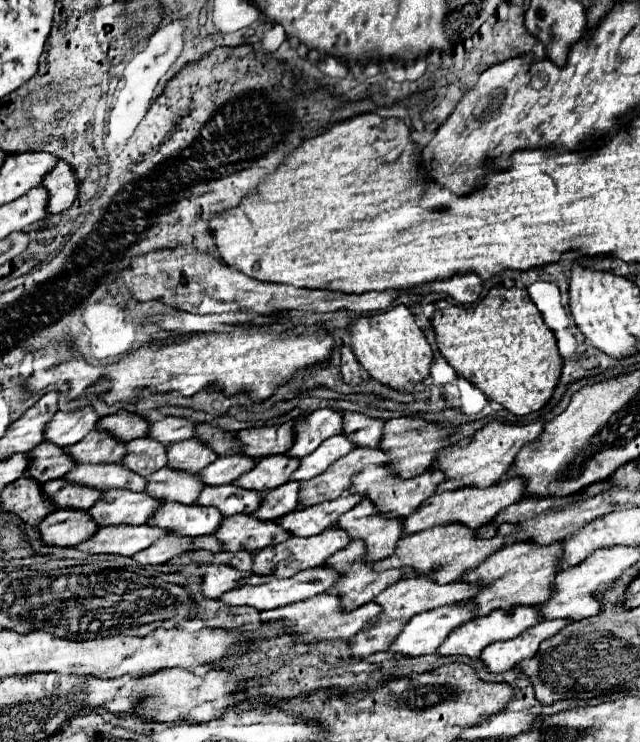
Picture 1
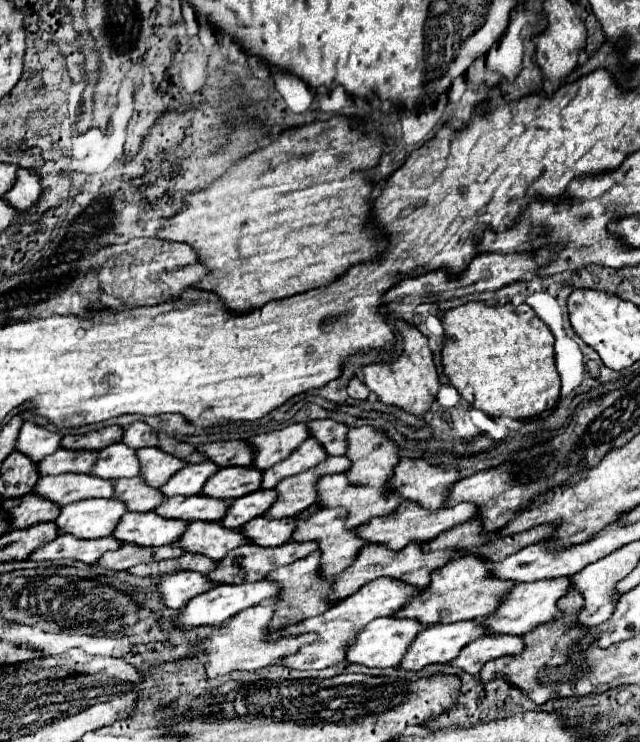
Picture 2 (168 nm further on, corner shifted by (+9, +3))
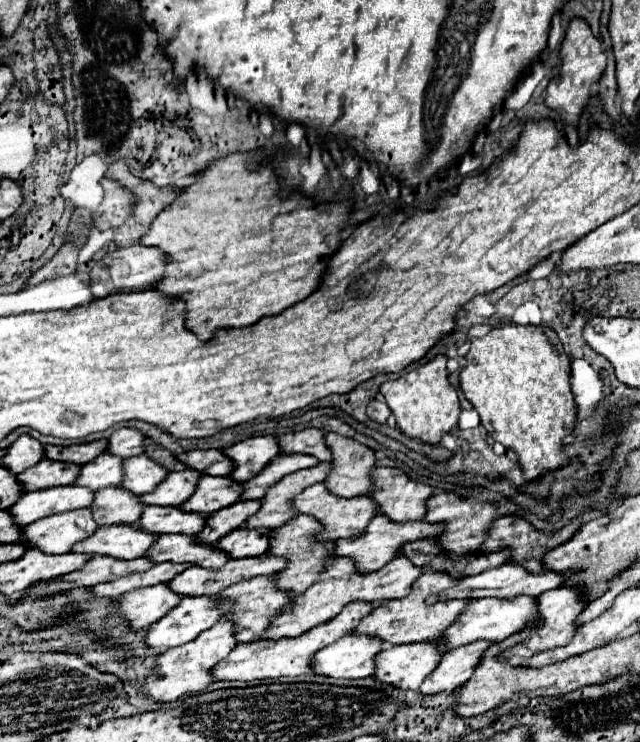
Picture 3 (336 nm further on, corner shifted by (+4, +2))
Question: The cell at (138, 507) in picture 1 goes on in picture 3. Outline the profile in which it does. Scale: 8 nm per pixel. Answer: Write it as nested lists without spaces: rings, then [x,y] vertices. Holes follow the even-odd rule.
[[[77,509],[49,515],[37,523],[31,523],[29,527],[21,529],[19,543],[29,549],[39,549],[47,555],[59,555],[69,553],[73,543],[87,539],[93,535],[93,531],[97,531],[97,523],[93,521],[91,511]]]

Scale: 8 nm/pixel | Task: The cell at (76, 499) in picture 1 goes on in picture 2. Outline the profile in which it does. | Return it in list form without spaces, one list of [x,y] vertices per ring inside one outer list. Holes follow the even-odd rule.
[[[26,494],[24,498],[10,498],[2,502],[4,510],[12,520],[12,528],[28,528],[36,522],[52,522],[56,514],[60,514],[60,506],[56,506],[48,498],[40,498],[40,494]]]

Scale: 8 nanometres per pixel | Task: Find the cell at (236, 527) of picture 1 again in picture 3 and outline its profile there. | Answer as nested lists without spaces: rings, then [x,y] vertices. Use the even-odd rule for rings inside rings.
[[[161,535],[153,547],[149,547],[145,557],[153,563],[191,563],[203,569],[223,567],[229,559],[223,551],[215,549],[215,545],[195,543],[189,535]]]

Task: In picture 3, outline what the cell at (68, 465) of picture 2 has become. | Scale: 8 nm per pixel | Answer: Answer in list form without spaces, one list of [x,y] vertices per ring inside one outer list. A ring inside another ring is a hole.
[[[41,459],[41,463],[17,475],[17,483],[25,487],[25,493],[29,493],[29,491],[41,491],[45,487],[71,485],[77,479],[77,475],[79,475],[79,465]]]

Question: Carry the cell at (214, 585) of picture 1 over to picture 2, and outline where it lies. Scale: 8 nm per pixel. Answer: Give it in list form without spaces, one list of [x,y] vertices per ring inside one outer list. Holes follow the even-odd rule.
[[[180,570],[160,578],[160,592],[164,596],[164,602],[174,610],[182,610],[190,602],[190,598],[194,598],[196,594],[204,594],[210,588],[216,588],[216,582],[208,582],[204,574],[196,572]]]

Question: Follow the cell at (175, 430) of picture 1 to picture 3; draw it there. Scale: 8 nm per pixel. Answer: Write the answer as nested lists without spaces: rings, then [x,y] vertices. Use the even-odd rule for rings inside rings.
[[[123,427],[123,429],[113,431],[113,435],[109,437],[107,453],[121,455],[121,459],[129,459],[129,457],[143,453],[143,441],[145,441],[145,437],[141,435],[141,431]]]

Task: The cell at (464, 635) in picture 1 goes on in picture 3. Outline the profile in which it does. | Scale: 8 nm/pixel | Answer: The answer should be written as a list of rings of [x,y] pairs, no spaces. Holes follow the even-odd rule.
[[[433,641],[391,645],[385,647],[381,653],[377,653],[373,677],[379,683],[391,687],[417,691],[425,675],[429,675],[437,667],[443,655],[445,651],[437,649]]]

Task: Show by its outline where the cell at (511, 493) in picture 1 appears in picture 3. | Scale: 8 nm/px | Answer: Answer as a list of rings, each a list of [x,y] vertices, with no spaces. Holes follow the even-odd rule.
[[[377,515],[375,519],[371,519],[371,523],[367,525],[367,529],[355,537],[349,539],[337,539],[333,545],[331,555],[335,557],[349,557],[353,559],[353,563],[357,563],[357,571],[361,573],[371,573],[377,571],[381,567],[385,567],[385,563],[389,563],[399,547],[403,547],[409,541],[417,541],[417,539],[427,539],[427,537],[435,537],[443,531],[441,525],[431,525],[427,521],[413,521],[413,523],[393,523],[389,519],[385,519],[383,515]]]

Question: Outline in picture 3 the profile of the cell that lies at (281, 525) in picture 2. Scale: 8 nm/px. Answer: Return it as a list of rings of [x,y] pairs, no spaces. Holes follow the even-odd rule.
[[[235,529],[217,541],[221,551],[229,551],[229,559],[257,557],[269,549],[269,529]]]

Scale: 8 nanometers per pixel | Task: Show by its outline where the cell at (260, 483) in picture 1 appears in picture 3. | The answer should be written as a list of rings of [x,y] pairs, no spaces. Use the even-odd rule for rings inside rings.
[[[203,475],[197,481],[197,491],[181,503],[181,511],[185,513],[201,513],[211,515],[223,507],[237,503],[241,497],[241,485],[231,477],[211,477]]]

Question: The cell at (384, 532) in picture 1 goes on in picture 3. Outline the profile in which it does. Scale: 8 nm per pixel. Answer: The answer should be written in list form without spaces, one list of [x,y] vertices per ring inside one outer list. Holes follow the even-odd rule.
[[[295,515],[293,519],[289,519],[289,523],[283,523],[281,527],[271,531],[271,543],[269,543],[267,553],[289,559],[289,567],[277,573],[277,585],[281,587],[281,591],[293,591],[293,595],[303,593],[325,571],[325,563],[333,561],[327,555],[329,549],[333,547],[333,541],[327,541],[327,543],[317,541],[315,535],[319,531],[321,531],[321,523],[313,519],[311,515]]]

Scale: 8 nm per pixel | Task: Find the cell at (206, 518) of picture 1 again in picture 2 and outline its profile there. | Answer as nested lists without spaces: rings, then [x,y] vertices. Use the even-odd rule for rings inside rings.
[[[154,510],[150,512],[126,512],[114,536],[124,544],[134,542],[140,546],[164,546],[176,542],[180,534],[188,528],[188,522],[180,522],[174,518],[160,518]]]

